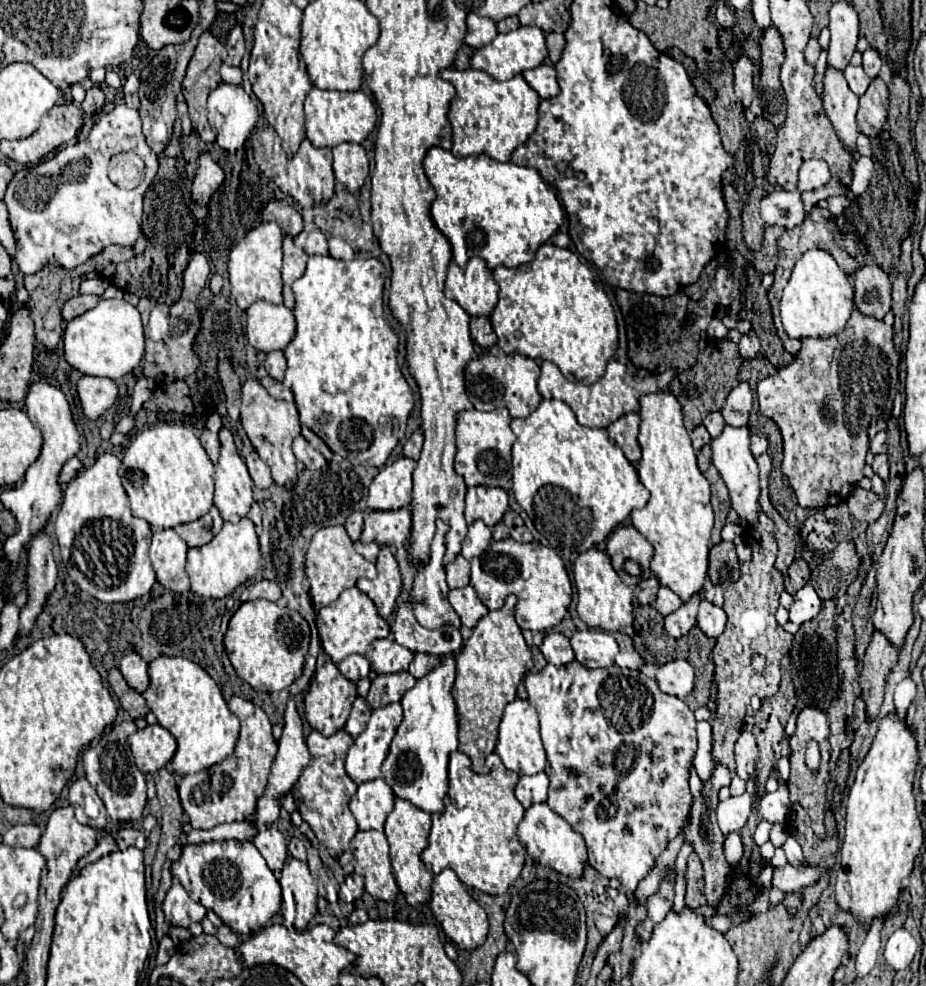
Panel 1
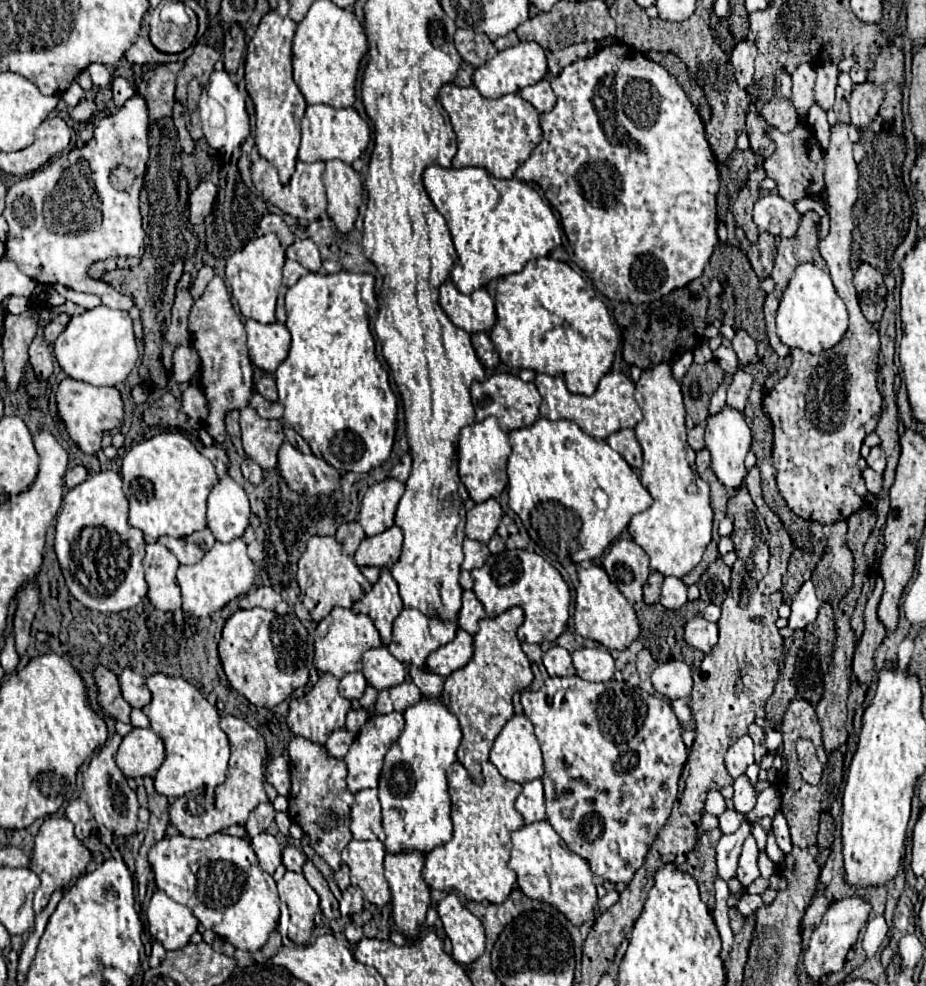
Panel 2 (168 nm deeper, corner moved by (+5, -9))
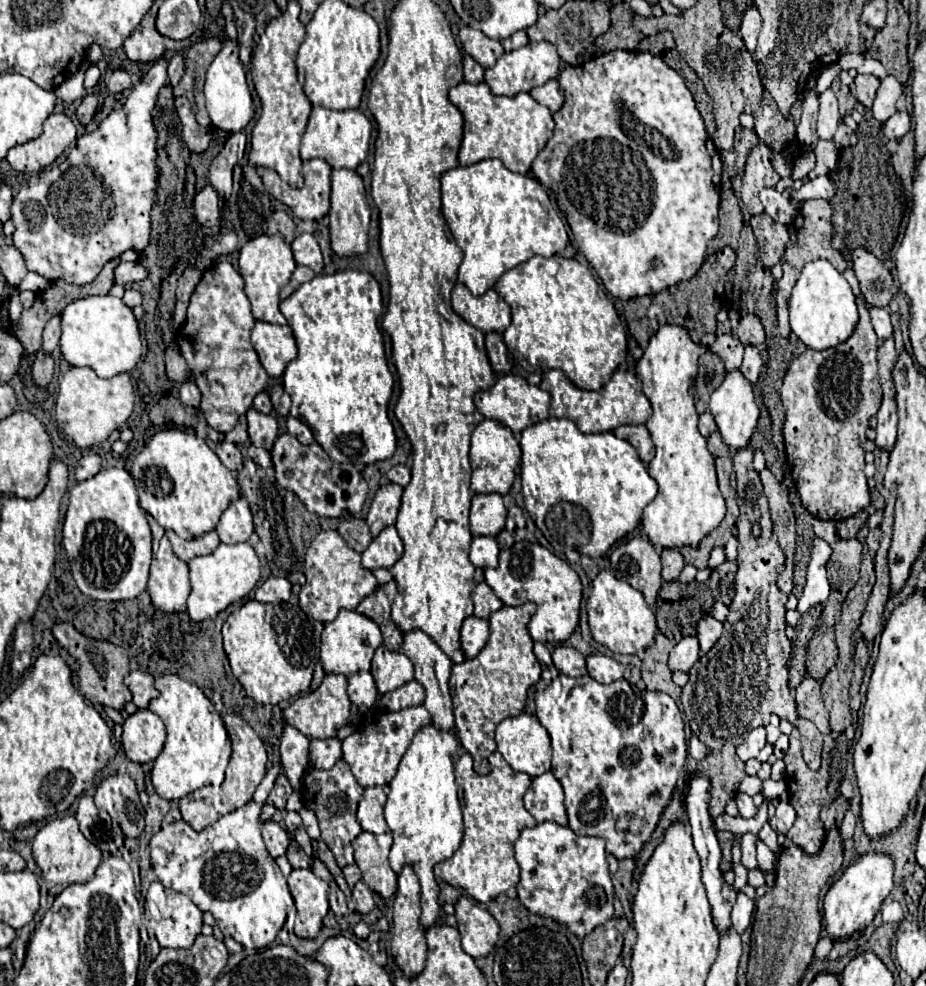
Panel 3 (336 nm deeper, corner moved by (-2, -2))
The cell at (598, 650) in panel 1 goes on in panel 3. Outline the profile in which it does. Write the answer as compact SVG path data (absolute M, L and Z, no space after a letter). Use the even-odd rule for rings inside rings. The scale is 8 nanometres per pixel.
M604 654L588 656L586 664L588 664L590 676L602 684L610 684L614 680L624 680L624 666L610 656L604 656Z

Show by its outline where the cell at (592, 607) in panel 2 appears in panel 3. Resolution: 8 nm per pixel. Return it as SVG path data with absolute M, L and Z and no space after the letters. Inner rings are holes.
M602 570L594 582L592 592L586 604L588 610L588 624L594 640L616 654L638 654L654 644L656 636L656 616L646 604L640 590L632 588L628 582L620 582L614 578L612 572Z

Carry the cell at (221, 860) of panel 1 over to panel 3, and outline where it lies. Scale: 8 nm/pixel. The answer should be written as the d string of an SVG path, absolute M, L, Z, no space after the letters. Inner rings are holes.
M280 764L272 766L248 804L222 816L206 830L196 832L188 822L178 820L164 824L150 840L152 868L158 880L166 888L190 896L200 910L210 912L216 918L224 936L234 938L247 949L270 946L286 922L288 884L260 836L260 810L280 772Z

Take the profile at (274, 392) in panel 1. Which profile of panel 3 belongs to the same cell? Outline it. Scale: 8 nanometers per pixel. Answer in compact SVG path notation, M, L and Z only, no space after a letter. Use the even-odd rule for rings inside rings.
M260 392L256 398L254 398L254 404L252 404L258 412L262 414L272 414L272 402L270 402L270 396L268 392Z

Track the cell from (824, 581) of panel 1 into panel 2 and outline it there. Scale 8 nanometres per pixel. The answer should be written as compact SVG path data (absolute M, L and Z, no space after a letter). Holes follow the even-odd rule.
M845 521L833 525L811 523L811 533L827 543L823 559L817 563L811 581L817 589L817 599L837 605L853 585L853 555L847 547Z

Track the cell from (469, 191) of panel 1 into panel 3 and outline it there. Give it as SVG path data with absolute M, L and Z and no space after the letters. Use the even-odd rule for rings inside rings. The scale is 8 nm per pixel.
M482 160L446 172L442 176L442 212L464 252L458 282L474 296L494 288L506 270L532 256L560 254L568 244L564 222L552 208L542 184L532 176L510 172L500 160Z

